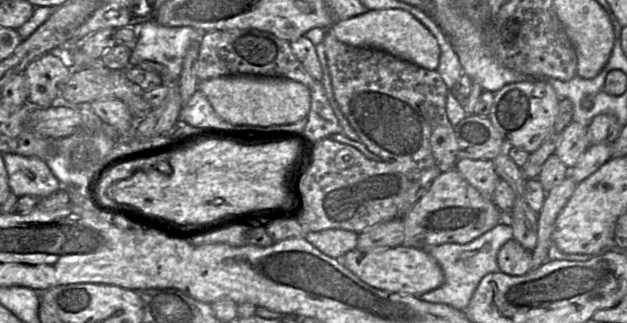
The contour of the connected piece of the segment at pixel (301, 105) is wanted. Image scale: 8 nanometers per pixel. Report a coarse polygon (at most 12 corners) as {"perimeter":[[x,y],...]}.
{"perimeter":[[286,78],[199,81],[214,111],[234,125],[294,124],[310,88]]}

